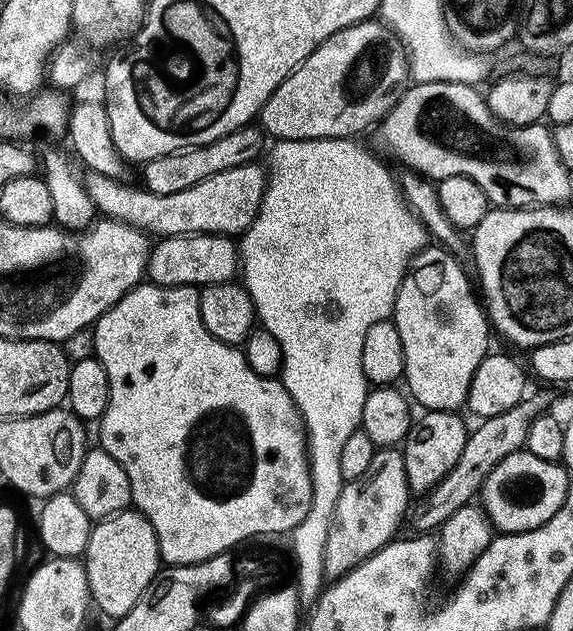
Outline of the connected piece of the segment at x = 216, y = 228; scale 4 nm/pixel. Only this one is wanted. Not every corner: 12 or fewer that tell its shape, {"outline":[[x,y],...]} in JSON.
{"outline":[[247,162],[158,196],[89,173],[104,218],[152,236],[239,236],[266,170]]}

